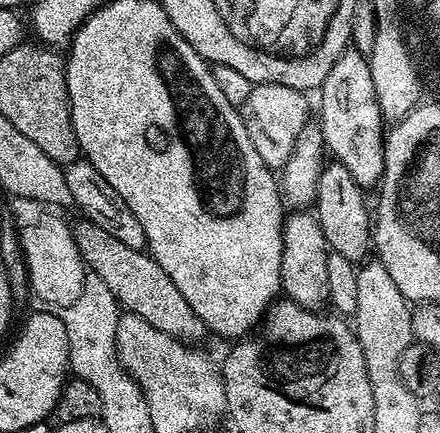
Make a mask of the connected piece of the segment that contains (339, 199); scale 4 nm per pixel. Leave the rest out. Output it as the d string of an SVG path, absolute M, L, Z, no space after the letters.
M329 161L322 167L317 186L315 214L330 251L347 257L347 261L354 265L364 263L371 255L371 207L370 204L369 207L365 204L365 195L366 192L343 164Z

